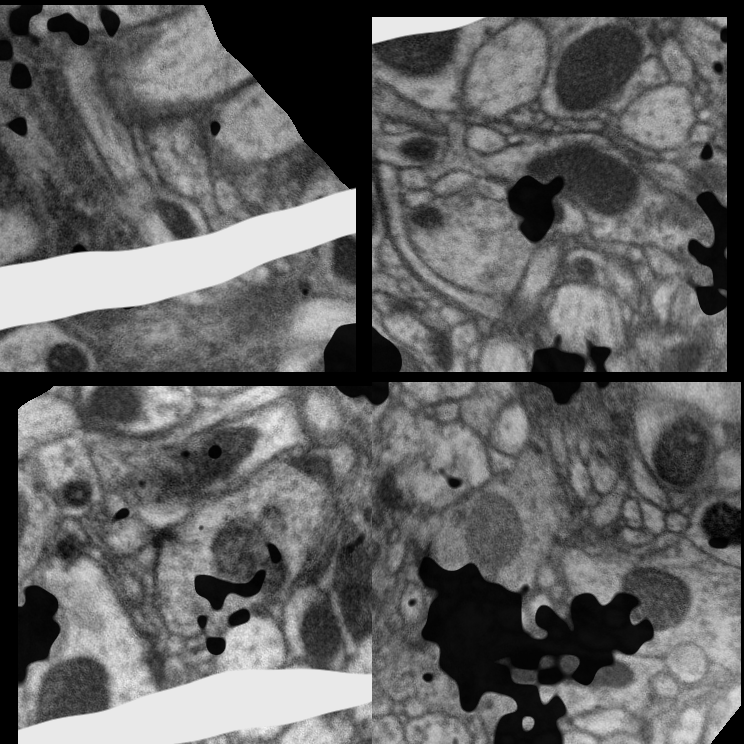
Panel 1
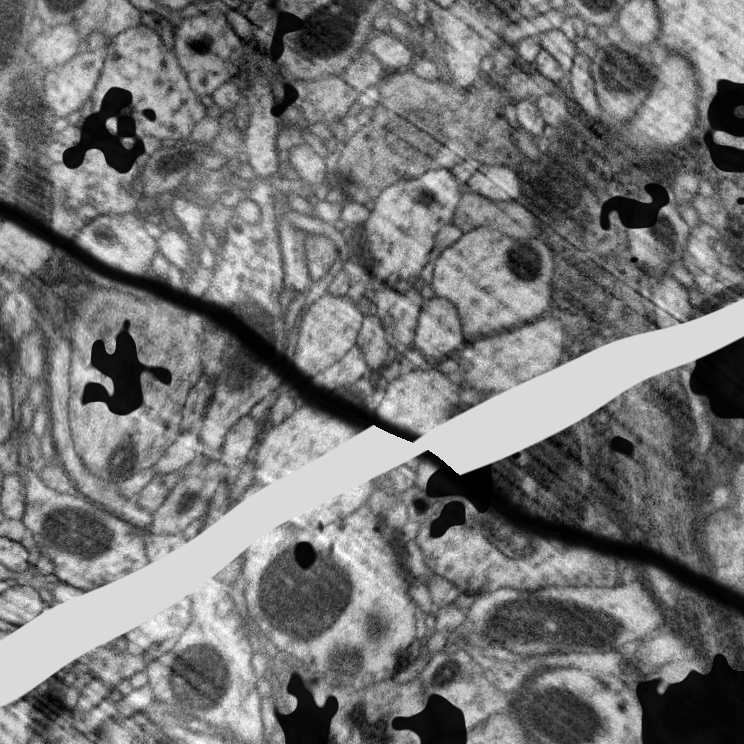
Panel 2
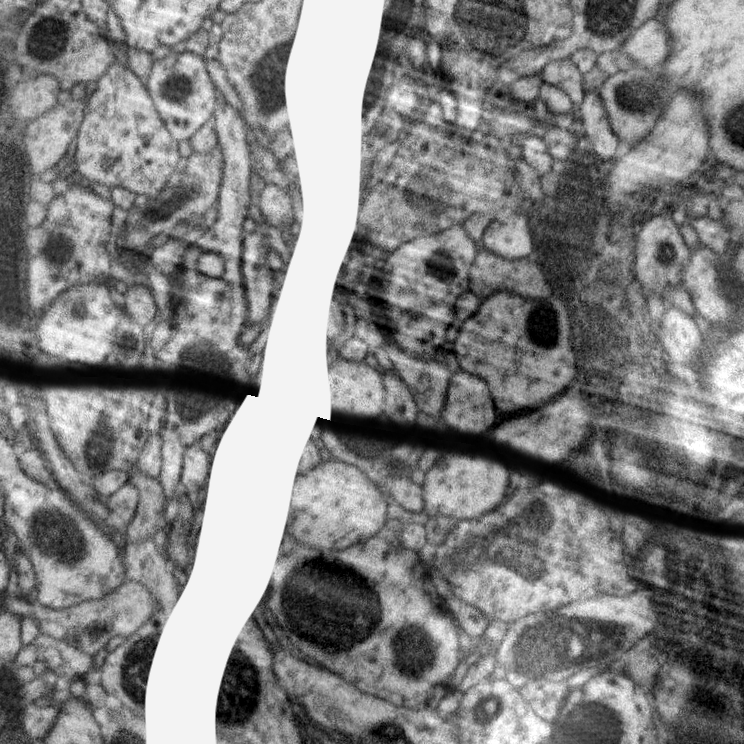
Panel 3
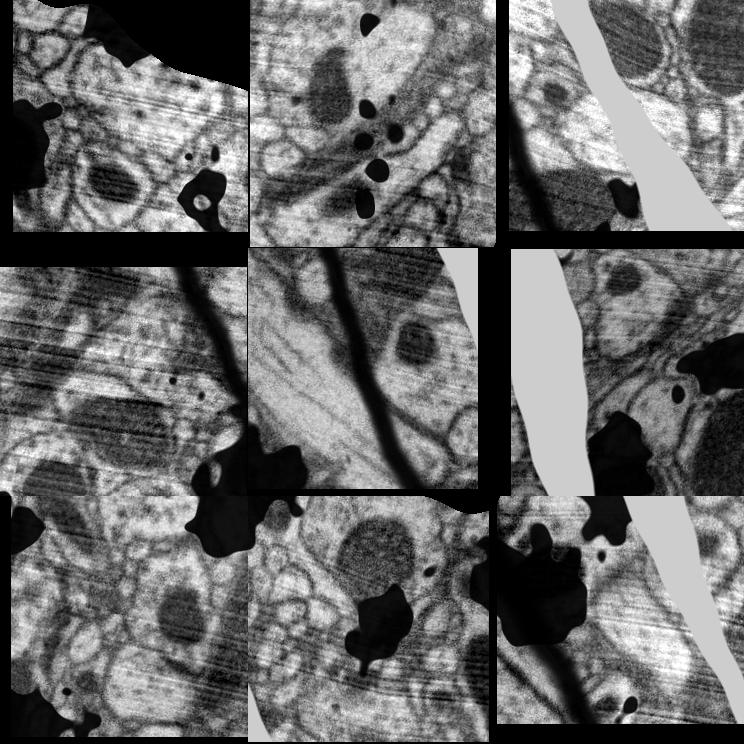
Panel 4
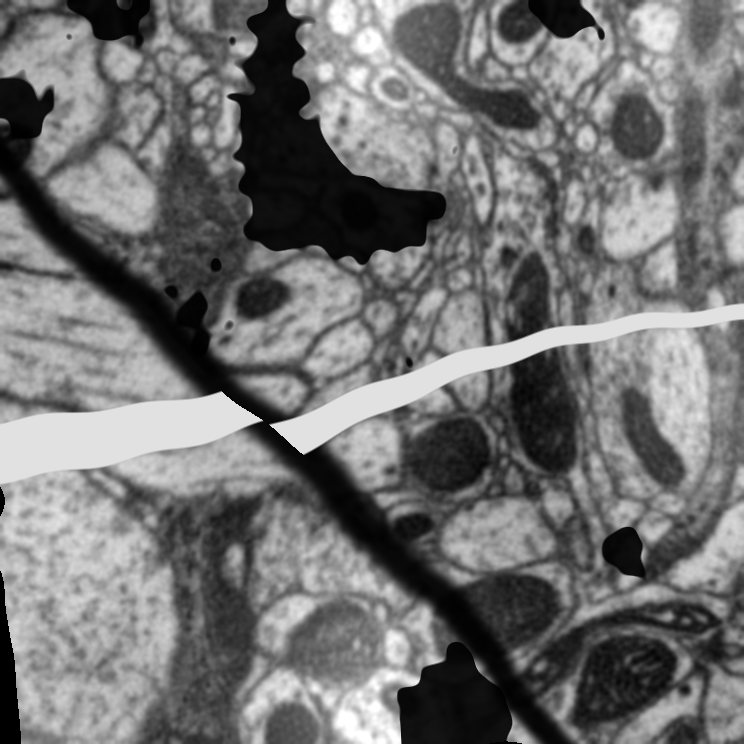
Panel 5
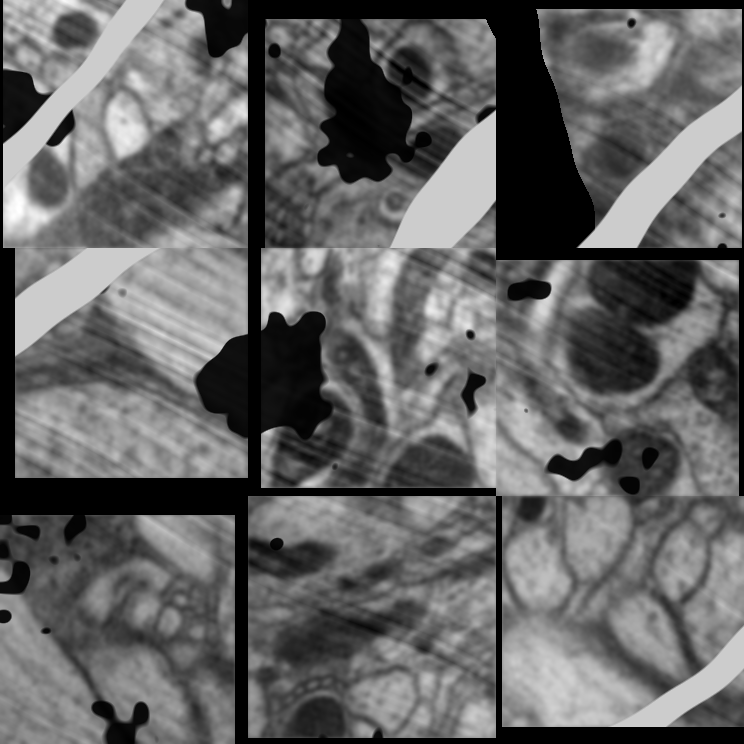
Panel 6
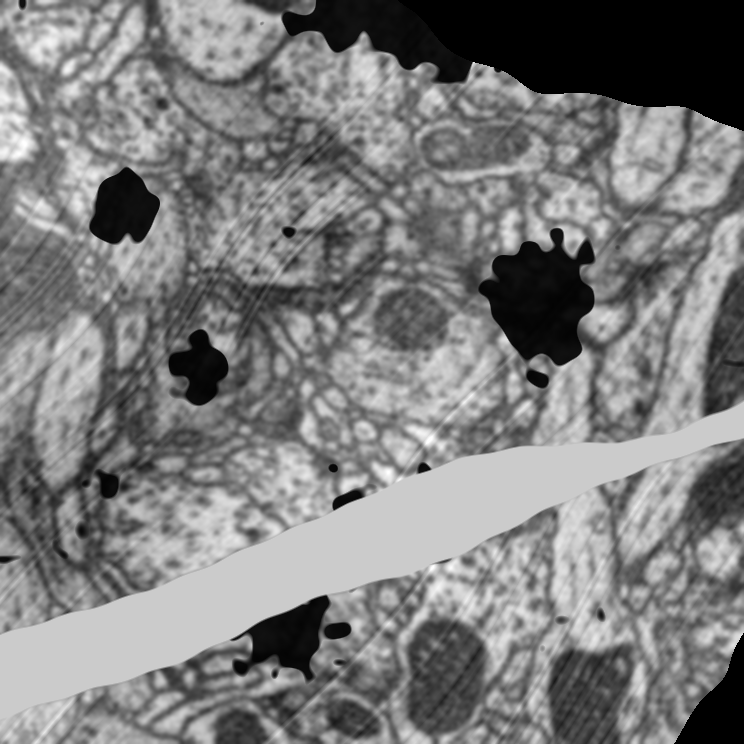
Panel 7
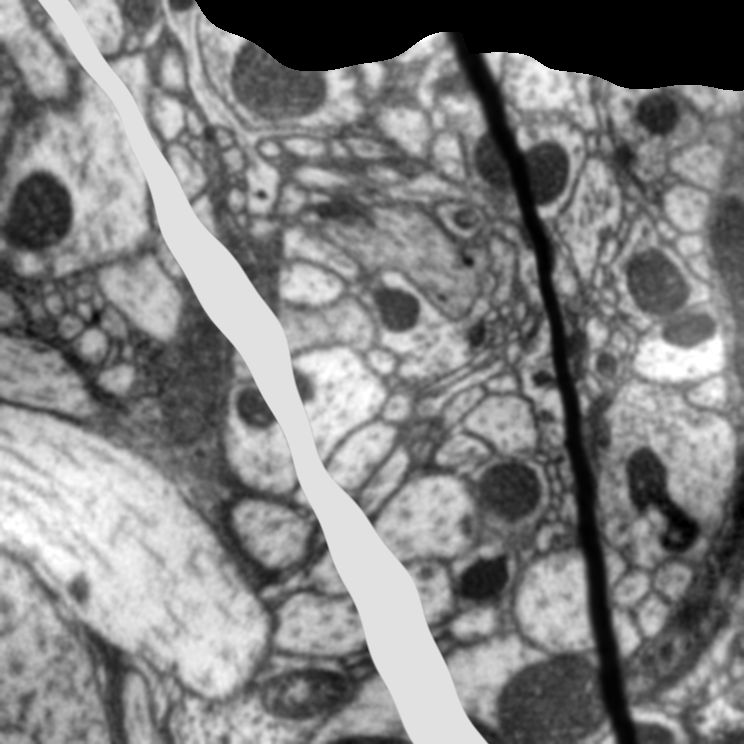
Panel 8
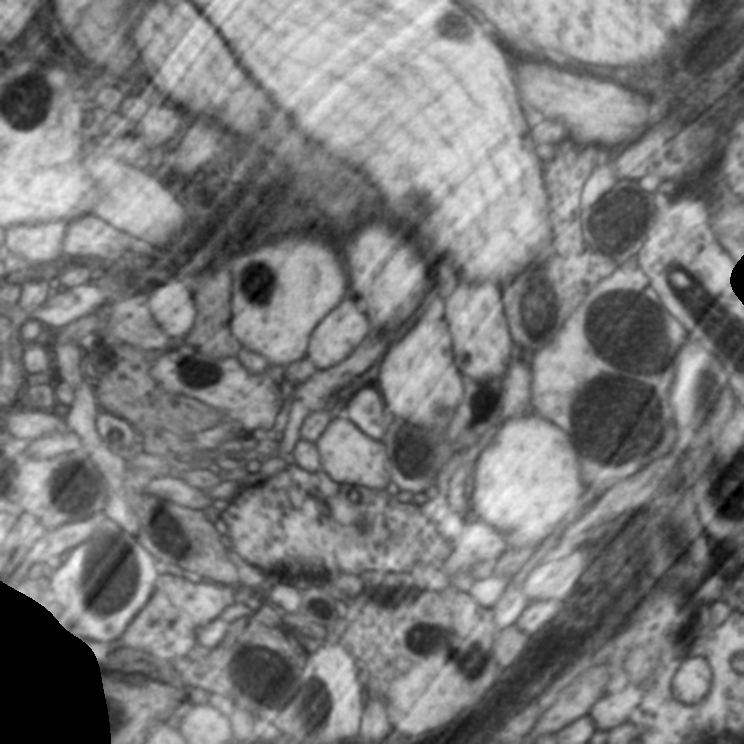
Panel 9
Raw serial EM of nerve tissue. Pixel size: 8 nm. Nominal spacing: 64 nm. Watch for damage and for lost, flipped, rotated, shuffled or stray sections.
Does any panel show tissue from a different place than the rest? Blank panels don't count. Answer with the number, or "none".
7

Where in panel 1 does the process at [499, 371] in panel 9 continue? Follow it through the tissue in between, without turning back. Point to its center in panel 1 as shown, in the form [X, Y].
[252, 648]

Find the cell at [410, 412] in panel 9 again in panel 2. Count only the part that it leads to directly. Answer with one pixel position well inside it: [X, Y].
[413, 413]

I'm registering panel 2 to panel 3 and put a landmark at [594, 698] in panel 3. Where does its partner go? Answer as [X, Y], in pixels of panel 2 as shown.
[569, 685]

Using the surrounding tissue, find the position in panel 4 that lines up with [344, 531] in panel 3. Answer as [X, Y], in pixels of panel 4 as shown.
[584, 145]

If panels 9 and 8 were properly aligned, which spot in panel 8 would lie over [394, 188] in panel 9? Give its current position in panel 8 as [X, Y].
[207, 534]

